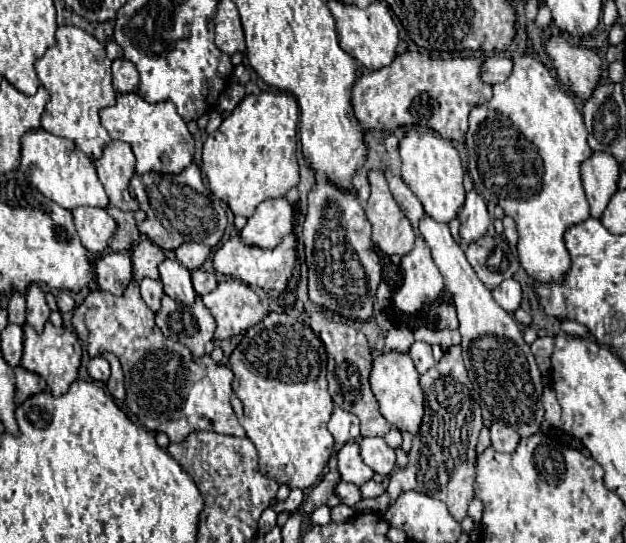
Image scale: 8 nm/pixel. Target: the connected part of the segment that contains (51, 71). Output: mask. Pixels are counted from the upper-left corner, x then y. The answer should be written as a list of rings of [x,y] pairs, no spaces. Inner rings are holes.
[[[74,25],[58,27],[56,45],[36,61],[38,79],[50,93],[50,103],[42,115],[42,129],[58,137],[72,139],[92,161],[96,161],[104,147],[112,141],[98,115],[102,107],[110,107],[116,101],[110,65],[112,61],[106,57],[104,45]]]

